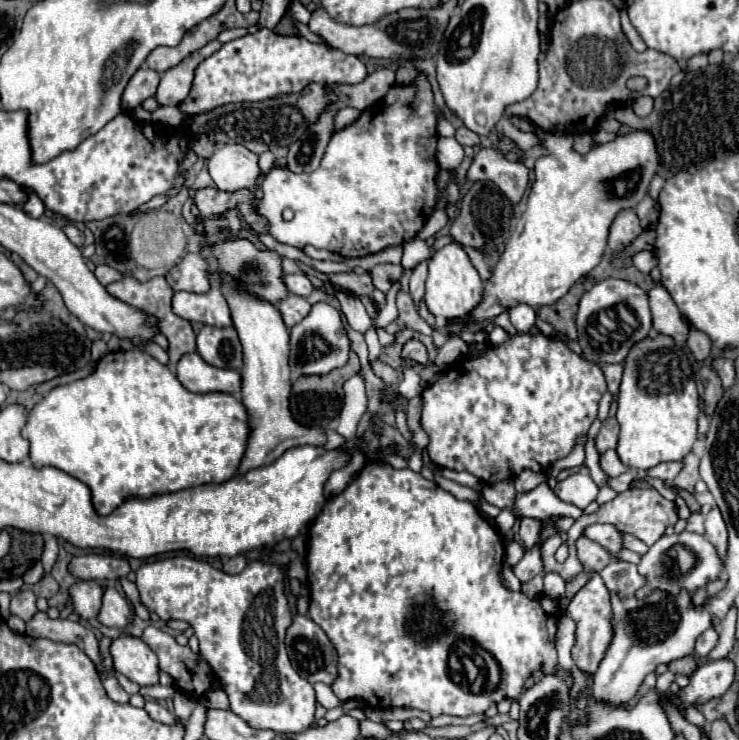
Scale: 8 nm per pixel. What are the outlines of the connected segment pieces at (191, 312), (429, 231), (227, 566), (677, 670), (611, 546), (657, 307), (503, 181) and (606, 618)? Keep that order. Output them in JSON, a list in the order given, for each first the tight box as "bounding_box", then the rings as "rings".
[{"bounding_box":[173,286,231,326],"rings":[[[215,286],[207,294],[191,294],[191,292],[175,292],[173,296],[173,312],[191,322],[203,322],[211,326],[231,326],[231,312],[227,300],[221,290]]]},{"bounding_box":[419,206,449,240],"rings":[[[445,206],[445,208],[435,210],[435,212],[431,214],[431,218],[425,222],[423,230],[419,232],[419,238],[427,240],[427,238],[435,236],[435,232],[439,232],[439,230],[441,230],[441,228],[443,228],[447,222],[449,222],[449,216],[447,216],[447,206]]]},{"bounding_box":[223,554,247,574],"rings":[[[239,554],[239,556],[233,556],[233,558],[225,560],[223,570],[225,570],[227,574],[239,574],[245,566],[247,566],[247,558],[245,558],[245,554]]]},{"bounding_box":[668,656,697,677],"rings":[[[685,656],[685,658],[673,660],[673,662],[668,665],[668,669],[671,670],[673,674],[685,674],[685,676],[689,677],[697,670],[697,662],[695,662],[695,658]]]},{"bounding_box":[585,524,623,558],"rings":[[[593,524],[585,530],[585,536],[607,548],[613,554],[613,558],[623,548],[623,534],[613,524]]]},{"bounding_box":[649,286,687,346],"rings":[[[653,286],[649,292],[649,304],[651,304],[651,314],[653,314],[653,328],[655,332],[663,332],[671,336],[679,346],[685,344],[687,334],[685,334],[685,322],[683,316],[669,296],[669,292],[663,286]]]},{"bounding_box":[467,148,529,206],"rings":[[[481,148],[467,172],[467,178],[489,178],[501,188],[501,192],[513,202],[513,206],[517,206],[527,190],[527,174],[529,170],[523,164],[509,162],[503,152],[495,148]]]},{"bounding_box":[567,572,613,674],"rings":[[[593,572],[587,586],[583,586],[569,602],[567,614],[577,622],[577,638],[575,646],[571,650],[573,662],[585,672],[585,674],[595,674],[601,658],[605,656],[605,650],[613,638],[613,626],[611,626],[611,602],[609,602],[609,590],[603,582],[603,578]]]}]

